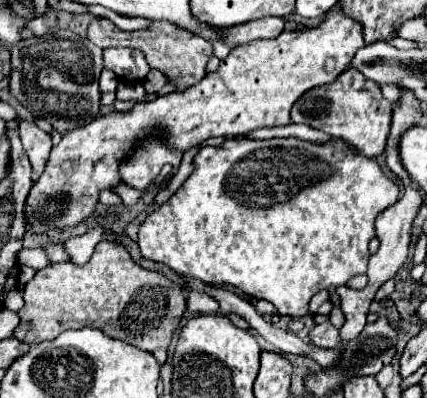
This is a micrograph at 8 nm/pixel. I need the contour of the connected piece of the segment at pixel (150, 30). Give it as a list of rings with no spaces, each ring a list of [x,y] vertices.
[[[97,17],[87,29],[87,39],[99,45],[101,49],[107,47],[139,49],[145,55],[149,67],[161,71],[167,77],[167,83],[175,87],[175,91],[183,91],[183,83],[197,83],[207,73],[205,65],[213,55],[211,43],[199,39],[197,35],[187,35],[187,31],[171,27],[171,23],[151,23],[147,29],[141,31],[121,31],[107,17]]]

